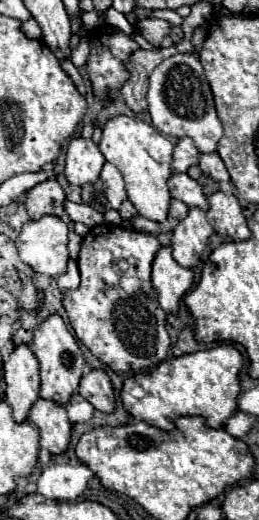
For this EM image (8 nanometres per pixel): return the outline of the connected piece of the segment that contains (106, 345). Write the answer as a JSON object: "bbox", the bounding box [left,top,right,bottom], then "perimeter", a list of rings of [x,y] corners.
{"bbox":[63,224,169,374],"perimeter":[[[101,224],[89,230],[89,234],[83,238],[81,244],[81,252],[77,258],[79,264],[79,272],[81,272],[81,284],[75,290],[67,290],[63,292],[63,306],[67,310],[69,322],[75,330],[75,336],[93,352],[93,356],[97,356],[103,364],[107,364],[113,372],[117,374],[137,374],[145,368],[157,366],[161,360],[167,358],[169,352],[169,334],[167,334],[167,314],[163,312],[163,308],[157,304],[155,298],[151,298],[149,294],[135,290],[133,294],[125,292],[115,280],[117,276],[111,276],[111,268],[115,260],[125,260],[129,264],[131,270],[151,270],[151,262],[157,254],[157,250],[161,248],[159,240],[153,234],[143,234],[143,232],[135,232],[135,230],[125,230],[121,226],[113,226],[113,224]]]}

